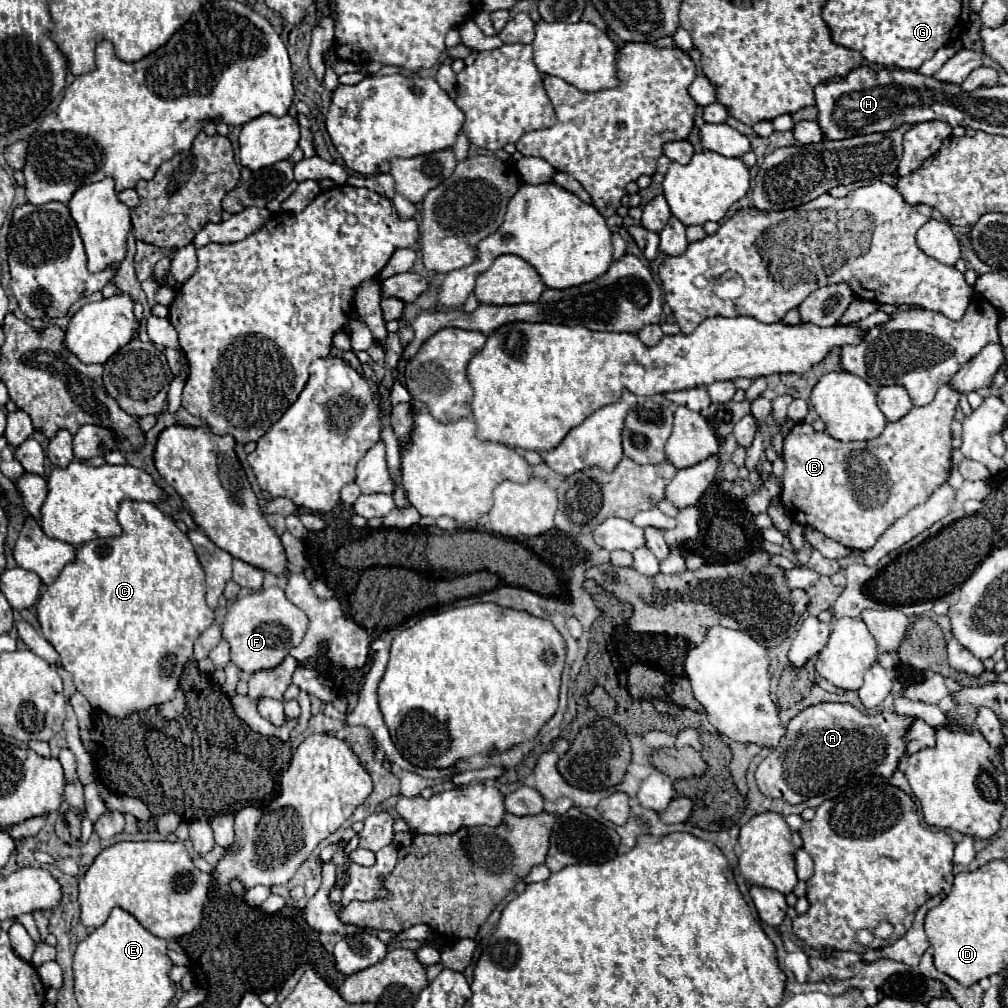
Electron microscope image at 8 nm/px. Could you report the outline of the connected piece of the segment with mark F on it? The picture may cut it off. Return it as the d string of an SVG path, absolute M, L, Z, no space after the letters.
M271 586L229 604L229 612L223 622L223 638L231 646L231 662L239 670L255 674L259 670L277 668L289 650L301 642L307 626L307 614L291 604L281 588Z

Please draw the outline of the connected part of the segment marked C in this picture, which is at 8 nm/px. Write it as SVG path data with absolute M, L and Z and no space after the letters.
M125 500L117 512L117 520L123 528L123 534L119 538L97 538L91 540L83 546L77 548L77 558L75 562L67 564L57 580L47 586L47 590L41 594L37 602L37 616L39 616L39 626L43 636L49 640L49 644L59 652L61 664L67 672L73 676L73 684L77 690L87 698L93 710L101 710L109 716L125 718L133 712L145 712L151 706L161 706L163 702L169 702L175 698L175 690L179 688L179 678L183 676L183 668L187 660L193 656L193 644L201 636L203 630L207 630L213 624L213 610L205 602L205 576L203 568L197 560L197 554L193 550L193 544L185 532L181 532L175 522L165 516L155 504L151 502L133 502Z

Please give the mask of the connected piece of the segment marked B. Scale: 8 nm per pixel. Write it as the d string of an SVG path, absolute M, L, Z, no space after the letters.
M943 384L937 396L927 406L915 406L907 416L897 422L889 422L881 436L875 440L841 442L827 432L815 432L811 424L799 422L785 436L785 472L781 486L781 502L789 518L803 526L813 526L827 538L853 548L867 550L879 536L911 508L923 504L933 490L937 490L951 470L951 422L959 404L959 392L951 384Z

